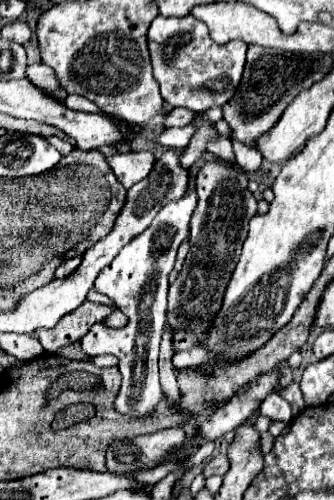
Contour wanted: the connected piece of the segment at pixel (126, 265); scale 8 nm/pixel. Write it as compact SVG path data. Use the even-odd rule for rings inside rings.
M188 190L180 200L166 204L156 214L152 224L140 236L132 238L96 278L94 288L116 302L116 306L128 316L128 324L126 328L113 329L103 323L96 323L80 340L80 344L88 356L114 354L120 360L120 372L124 378L124 384L116 398L116 410L120 414L144 416L154 410L160 400L162 388L158 380L158 348L166 324L168 274L174 268L178 246L188 236L188 220L192 218L196 204L198 200L194 190Z

